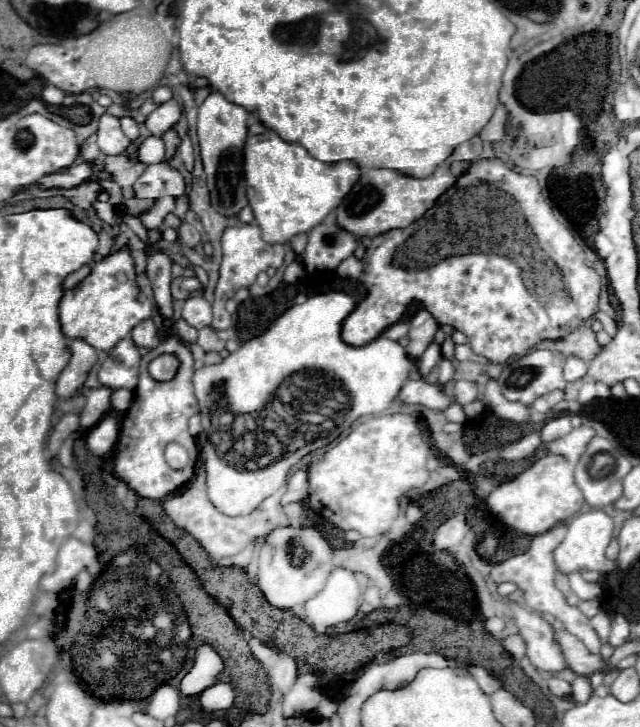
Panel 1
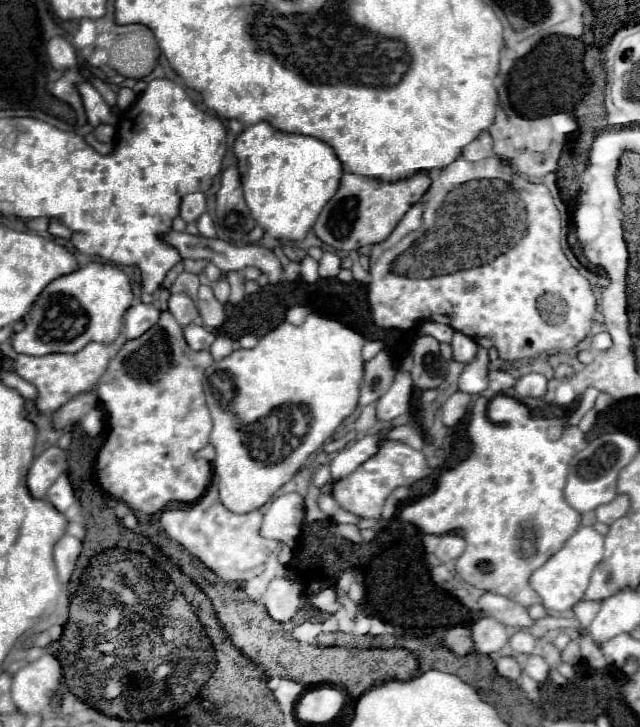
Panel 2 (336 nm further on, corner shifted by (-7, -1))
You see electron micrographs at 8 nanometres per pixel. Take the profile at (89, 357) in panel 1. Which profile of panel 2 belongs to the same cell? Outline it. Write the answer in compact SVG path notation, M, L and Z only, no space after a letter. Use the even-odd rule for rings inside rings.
M91 342L75 354L47 354L43 358L19 354L15 358L15 372L37 388L37 398L35 398L37 410L43 414L53 414L55 410L59 410L59 406L69 402L77 394L93 390L99 378L103 376L103 372L107 370L109 360L111 356L107 352L107 346L99 342Z

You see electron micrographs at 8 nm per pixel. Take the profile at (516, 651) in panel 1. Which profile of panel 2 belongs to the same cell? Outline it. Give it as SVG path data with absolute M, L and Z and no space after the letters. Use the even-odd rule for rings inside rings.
M507 656L507 658L499 658L495 664L495 670L499 676L507 678L507 680L517 680L521 676L521 666L515 662L515 658Z

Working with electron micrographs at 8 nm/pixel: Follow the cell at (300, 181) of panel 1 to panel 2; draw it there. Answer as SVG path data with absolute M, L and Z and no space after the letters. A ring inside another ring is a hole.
M259 122L237 136L233 152L241 172L245 202L255 222L273 238L303 240L319 210L335 194L343 174L343 166L331 146L313 136L287 134L275 130L269 122Z

